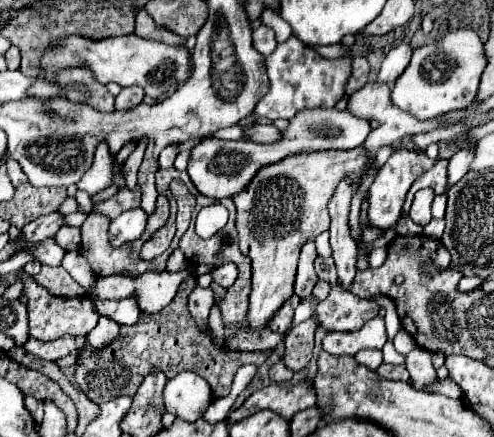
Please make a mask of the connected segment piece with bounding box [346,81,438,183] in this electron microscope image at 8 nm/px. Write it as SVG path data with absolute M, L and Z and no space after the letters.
M372 81L372 83L366 83L358 93L354 93L354 95L350 95L350 97L348 97L348 107L346 107L346 111L350 111L350 113L352 113L352 115L356 115L356 117L376 119L376 121L380 123L377 129L373 129L370 132L364 143L364 147L366 148L370 159L367 165L368 167L366 167L366 175L362 175L362 183L366 181L366 177L370 175L370 171L374 169L376 165L376 154L377 151L380 151L381 147L398 143L404 135L426 133L426 131L430 131L430 129L436 129L436 127L438 127L438 123L436 123L434 119L430 119L430 121L418 121L416 117L412 117L412 115L408 115L408 113L400 111L398 107L394 107L394 105L390 103L390 87L388 87L388 85L374 83L374 81Z

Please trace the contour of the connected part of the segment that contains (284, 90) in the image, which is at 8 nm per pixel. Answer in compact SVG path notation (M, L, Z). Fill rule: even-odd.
M290 37L284 43L280 43L272 55L266 57L266 69L270 77L270 91L260 99L254 113L258 117L268 117L276 121L280 117L292 119L298 111L304 111L304 109L334 107L338 99L346 95L344 87L350 79L352 63L350 63L350 57L326 59L318 55L314 49L304 47L298 39Z

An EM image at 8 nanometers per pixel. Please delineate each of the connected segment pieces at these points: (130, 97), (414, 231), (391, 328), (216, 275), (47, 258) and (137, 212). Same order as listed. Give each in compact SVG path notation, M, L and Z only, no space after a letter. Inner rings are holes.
M128 87L128 89L122 89L120 95L116 97L116 109L130 109L134 105L138 105L144 97L144 91L142 89L136 89L136 87Z
M400 213L398 223L394 225L396 233L404 233L404 235L422 235L422 227L416 225L406 213Z
M372 295L372 297L366 297L366 299L376 299L376 303L386 309L386 315L384 315L386 333L388 333L388 341L392 341L398 335L398 331L402 329L398 313L396 313L396 307L394 307L394 301L388 299L388 297L384 297L384 295Z
M226 263L226 265L220 265L216 267L212 273L212 281L222 285L222 287L230 287L234 281L236 281L236 275L238 275L238 269L234 263Z
M54 237L44 239L42 243L34 243L30 247L24 247L24 253L32 255L34 261L38 261L42 265L52 265L52 267L60 265L62 257L66 255L66 251L54 241Z
M142 207L124 211L110 223L110 243L114 247L118 247L122 243L132 243L134 239L138 239L142 235L142 231L146 227L146 219L148 219L148 215L142 211Z

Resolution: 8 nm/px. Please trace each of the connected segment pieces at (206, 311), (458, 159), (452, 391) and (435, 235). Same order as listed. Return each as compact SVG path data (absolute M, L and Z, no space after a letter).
M196 287L190 297L188 297L188 311L192 315L192 319L196 321L198 329L202 333L206 333L206 327L208 327L208 315L210 315L210 309L214 305L214 293L212 289L202 289L202 287Z
M476 143L472 145L472 147L468 147L468 149L462 149L462 151L458 151L458 153L454 153L452 157L450 157L450 165L448 165L448 181L450 181L450 185L454 185L454 183L458 183L466 173L468 173L468 169L470 169L470 163L474 161L474 157L476 157Z
M444 379L444 381L434 383L430 393L442 393L442 395L448 395L448 397L454 397L454 399L462 401L462 389L452 379Z
M432 219L426 227L424 227L424 235L432 237L432 239L440 239L444 231L444 219Z

